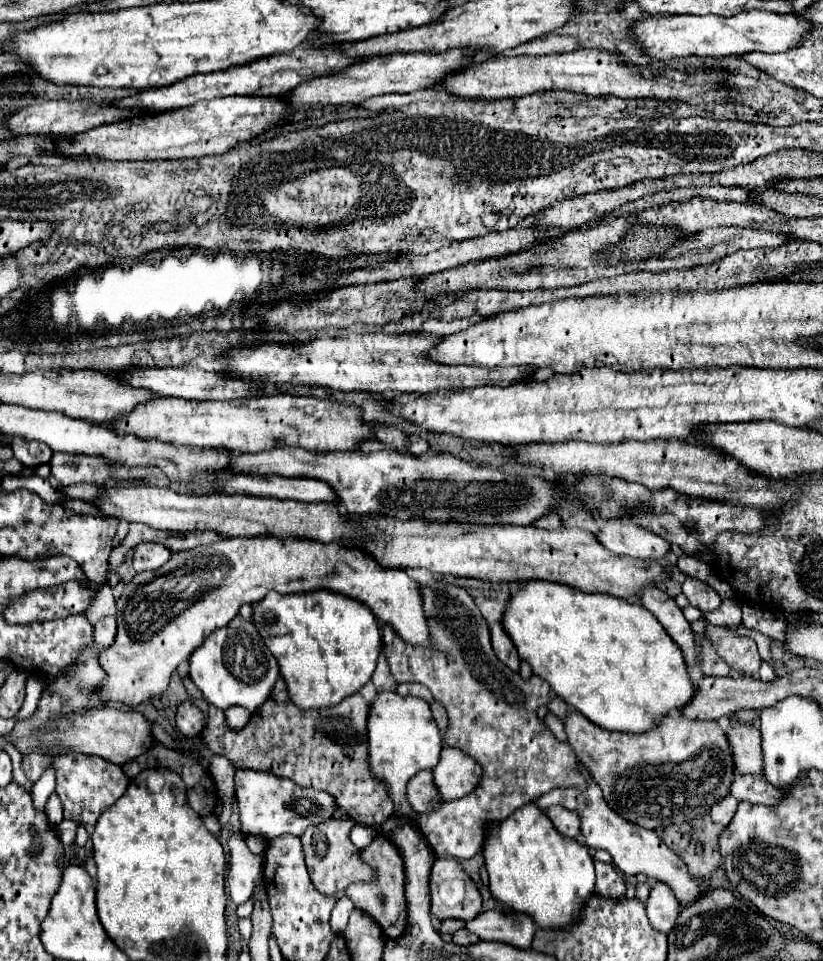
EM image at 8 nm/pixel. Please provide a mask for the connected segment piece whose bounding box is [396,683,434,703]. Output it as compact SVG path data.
M400 683L398 689L396 689L396 693L398 695L414 695L414 697L420 697L420 699L424 699L428 703L434 701L432 693L424 685L420 685L420 683Z

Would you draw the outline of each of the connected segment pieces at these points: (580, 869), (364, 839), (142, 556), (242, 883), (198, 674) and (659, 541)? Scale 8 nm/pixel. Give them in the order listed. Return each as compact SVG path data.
M526 803L516 809L508 819L500 821L498 829L492 831L484 843L484 863L490 875L490 893L500 903L508 905L516 913L526 913L538 927L560 929L576 923L576 915L580 915L580 907L584 907L584 899L594 895L594 861L588 855L588 847L580 845L576 839L564 839L560 835L544 811L540 811L534 803Z
M356 825L352 829L352 843L358 847L358 849L364 849L372 843L372 839L378 835L376 827L366 827L366 825Z
M138 543L134 547L134 569L150 571L162 567L170 559L170 551L162 543Z
M242 833L228 835L230 849L230 869L228 869L228 893L236 905L250 899L254 885L262 881L264 873L264 855L254 855Z
M234 617L226 627L220 627L204 639L204 643L190 655L190 679L204 693L206 701L218 709L228 709L230 705L248 707L256 711L260 703L268 699L278 677L278 663L264 645L262 635L256 631L252 621Z
M608 521L596 533L596 539L608 551L636 559L662 559L670 551L670 545L660 535L630 521Z

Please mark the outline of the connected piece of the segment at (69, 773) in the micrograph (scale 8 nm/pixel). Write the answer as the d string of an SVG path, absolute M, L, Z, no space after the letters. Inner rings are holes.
M66 751L60 755L34 753L34 755L22 757L22 769L30 781L38 781L46 767L54 767L58 773L56 793L64 805L64 819L72 819L80 825L94 825L98 817L110 805L114 805L128 787L128 777L122 773L122 769L100 757L90 757L90 755L74 753L74 751Z

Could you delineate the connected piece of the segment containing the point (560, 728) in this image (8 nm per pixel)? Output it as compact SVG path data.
M549 712L549 714L544 719L544 722L547 728L554 734L556 739L558 739L558 741L567 741L566 733L564 731L564 725L557 716Z

